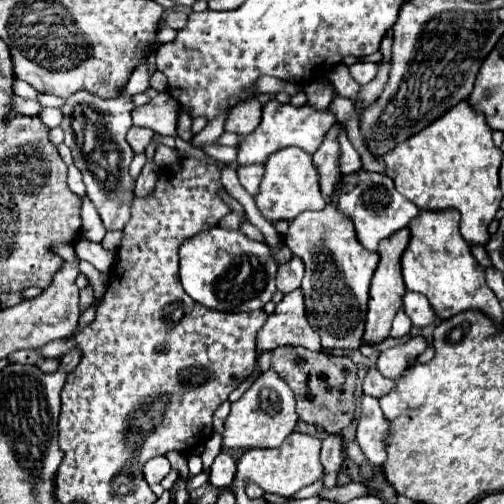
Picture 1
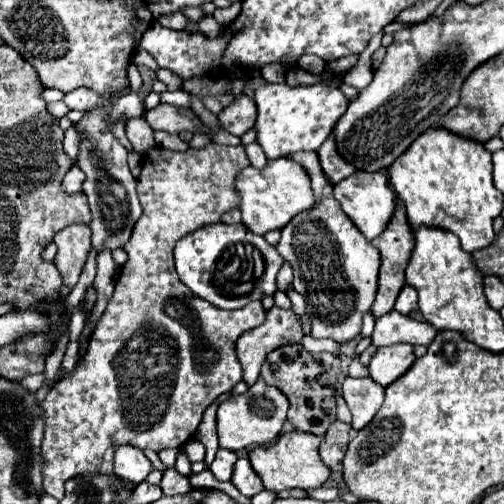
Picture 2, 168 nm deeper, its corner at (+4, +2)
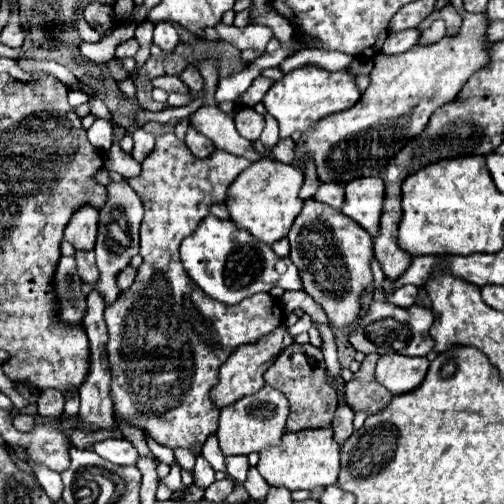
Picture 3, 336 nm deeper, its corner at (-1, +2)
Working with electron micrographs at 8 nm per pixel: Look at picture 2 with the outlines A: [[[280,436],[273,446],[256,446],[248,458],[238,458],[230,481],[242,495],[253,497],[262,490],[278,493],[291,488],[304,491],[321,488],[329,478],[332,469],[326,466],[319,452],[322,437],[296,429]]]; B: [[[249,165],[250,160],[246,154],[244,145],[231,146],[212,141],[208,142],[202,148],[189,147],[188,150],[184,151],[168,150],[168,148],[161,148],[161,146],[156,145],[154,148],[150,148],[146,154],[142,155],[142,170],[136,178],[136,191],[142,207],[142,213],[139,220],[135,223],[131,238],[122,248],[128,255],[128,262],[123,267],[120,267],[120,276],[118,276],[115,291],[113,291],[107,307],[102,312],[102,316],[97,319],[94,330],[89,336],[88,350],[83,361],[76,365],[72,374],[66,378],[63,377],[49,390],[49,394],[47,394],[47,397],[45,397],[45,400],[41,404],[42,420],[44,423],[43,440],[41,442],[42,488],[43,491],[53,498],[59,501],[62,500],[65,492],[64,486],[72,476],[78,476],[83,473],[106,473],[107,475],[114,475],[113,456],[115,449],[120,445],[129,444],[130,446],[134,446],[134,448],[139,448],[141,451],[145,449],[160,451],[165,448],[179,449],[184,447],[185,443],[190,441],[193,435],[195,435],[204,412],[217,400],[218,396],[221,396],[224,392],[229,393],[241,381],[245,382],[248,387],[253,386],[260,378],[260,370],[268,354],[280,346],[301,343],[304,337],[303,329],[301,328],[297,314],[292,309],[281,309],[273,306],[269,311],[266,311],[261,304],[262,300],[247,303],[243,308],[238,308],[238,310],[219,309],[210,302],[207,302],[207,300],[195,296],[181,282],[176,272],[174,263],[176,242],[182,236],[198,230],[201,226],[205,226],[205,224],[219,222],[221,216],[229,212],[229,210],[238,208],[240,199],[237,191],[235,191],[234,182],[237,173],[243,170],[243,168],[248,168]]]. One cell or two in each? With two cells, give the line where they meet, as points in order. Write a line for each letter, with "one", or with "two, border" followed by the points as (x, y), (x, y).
A: two, border (248, 458), (254, 472), (266, 489)
B: two, border (266, 311), (265, 319), (261, 323), (247, 329), (235, 341), (235, 354), (242, 380)

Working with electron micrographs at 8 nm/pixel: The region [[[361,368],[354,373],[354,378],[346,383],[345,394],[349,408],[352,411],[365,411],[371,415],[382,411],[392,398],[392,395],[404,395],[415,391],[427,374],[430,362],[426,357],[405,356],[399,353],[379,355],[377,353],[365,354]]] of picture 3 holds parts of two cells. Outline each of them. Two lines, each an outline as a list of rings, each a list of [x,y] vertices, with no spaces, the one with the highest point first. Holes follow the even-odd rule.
[[[365,354],[361,368],[354,373],[354,378],[346,383],[345,394],[352,411],[365,411],[371,415],[382,411],[392,398],[392,393],[379,384],[375,377],[375,367],[379,354]]]
[[[388,353],[379,355],[375,377],[393,395],[404,395],[419,387],[429,366],[426,357]]]

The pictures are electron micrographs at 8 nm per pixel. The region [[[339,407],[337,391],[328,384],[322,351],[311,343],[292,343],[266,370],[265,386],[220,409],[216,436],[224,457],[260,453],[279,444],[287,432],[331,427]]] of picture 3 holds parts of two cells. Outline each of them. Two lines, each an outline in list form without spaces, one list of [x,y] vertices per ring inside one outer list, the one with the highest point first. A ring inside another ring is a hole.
[[[292,343],[277,356],[266,370],[265,385],[282,392],[290,404],[287,418],[287,432],[331,427],[333,416],[339,407],[337,391],[328,384],[325,360],[322,351],[311,343]]]
[[[265,385],[255,394],[243,396],[233,404],[225,406],[220,409],[216,432],[222,454],[224,457],[248,455],[252,452],[260,453],[262,449],[278,445],[284,435],[289,414],[288,398],[270,385]]]

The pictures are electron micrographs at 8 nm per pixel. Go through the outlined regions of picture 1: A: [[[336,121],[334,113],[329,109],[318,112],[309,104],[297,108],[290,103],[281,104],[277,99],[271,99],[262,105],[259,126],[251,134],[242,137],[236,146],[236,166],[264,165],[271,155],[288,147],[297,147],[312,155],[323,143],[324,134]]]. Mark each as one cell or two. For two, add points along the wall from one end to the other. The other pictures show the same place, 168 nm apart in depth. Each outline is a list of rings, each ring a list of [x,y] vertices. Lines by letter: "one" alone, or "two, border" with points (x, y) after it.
A: one

